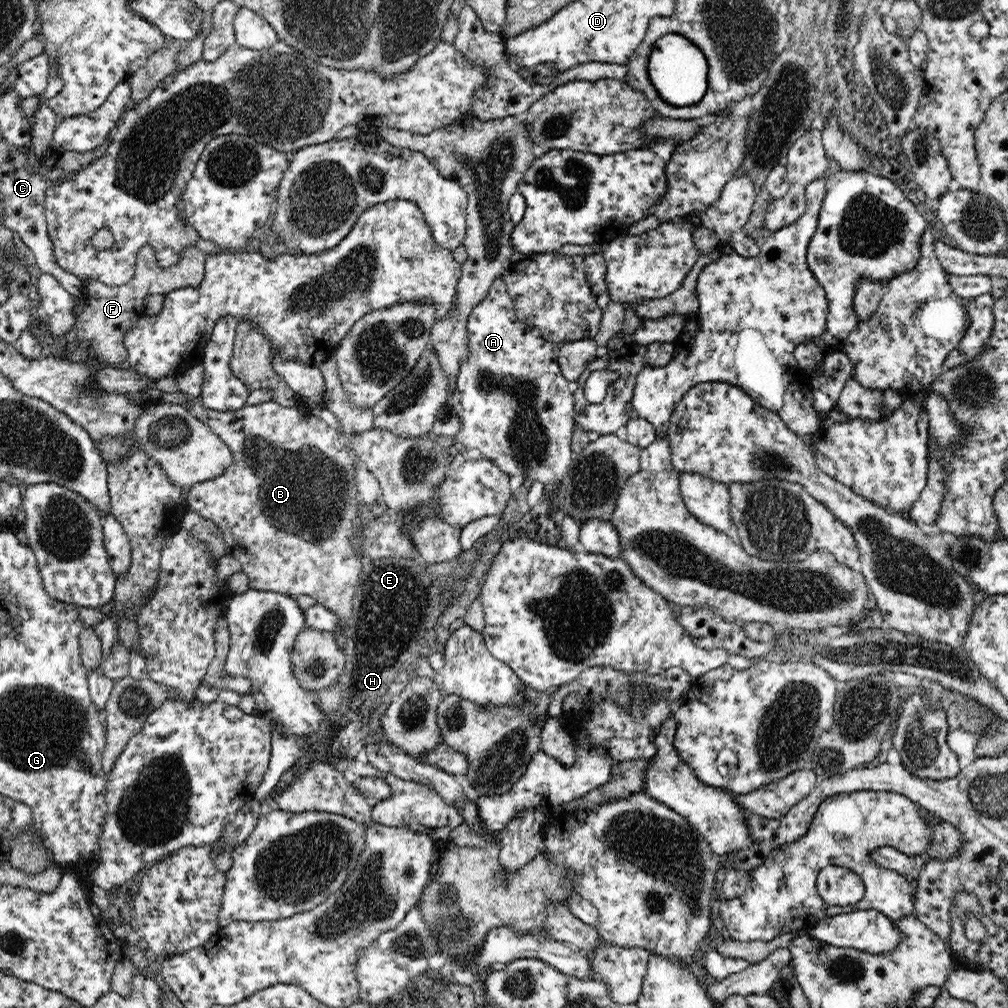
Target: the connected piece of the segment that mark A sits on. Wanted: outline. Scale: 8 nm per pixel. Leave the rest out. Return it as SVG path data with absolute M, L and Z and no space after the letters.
M498 277L493 280L493 285L491 286L488 296L473 310L472 313L470 313L467 320L467 331L469 338L469 355L459 367L455 390L452 392L452 396L450 396L449 400L449 406L452 410L456 411L460 417L462 417L463 421L462 428L456 433L455 436L456 443L466 449L478 449L480 453L488 459L488 461L492 461L498 469L506 473L508 476L518 476L520 474L520 478L524 476L524 480L526 480L526 482L542 482L542 484L544 484L544 490L548 492L548 496L550 496L550 494L556 494L556 492L560 489L562 482L564 482L567 470L572 462L570 459L570 456L573 454L571 450L571 443L576 425L575 394L570 391L570 381L564 378L562 371L560 370L560 365L558 364L560 347L558 347L557 343L546 341L541 335L541 332L534 327L519 322L518 317L515 314L512 297L508 292L503 277Z

